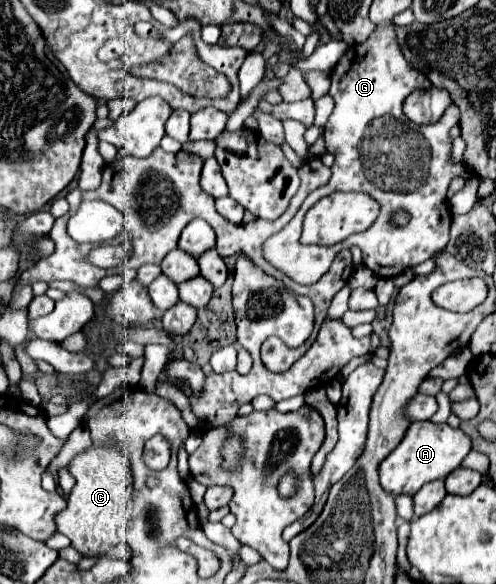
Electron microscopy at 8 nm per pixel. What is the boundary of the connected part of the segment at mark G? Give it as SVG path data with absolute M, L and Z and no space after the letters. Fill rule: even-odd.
M383 24L377 26L377 30L367 38L367 42L361 42L359 46L353 46L345 52L345 56L339 60L339 64L333 68L331 74L331 90L329 94L335 100L335 108L333 114L329 116L327 124L325 124L325 146L327 152L335 154L335 164L331 166L331 180L327 182L327 186L311 192L307 196L307 200L303 202L303 206L299 208L299 212L295 214L295 218L277 234L269 236L263 244L263 258L277 270L281 270L285 276L289 276L293 282L297 284L315 284L321 276L328 272L335 254L343 248L351 248L351 246L359 246L363 252L363 264L367 268L371 268L379 278L395 278L399 276L403 270L413 268L429 258L433 258L433 254L439 248L445 248L445 244L449 242L449 224L451 224L451 214L447 208L447 188L449 182L457 176L463 178L471 178L473 172L467 166L465 160L455 162L451 158L451 144L453 138L449 134L449 130L459 122L459 108L455 104L451 104L451 108L443 114L443 118L431 126L415 126L407 120L407 116L403 114L401 106L403 100L407 98L407 94L411 94L413 90L421 90L431 86L431 82L427 82L427 76L421 74L419 70L415 70L401 54L399 44L395 40L395 32L391 30L391 24ZM335 192L365 192L369 194L379 206L379 218L371 224L371 228L367 228L365 232L353 234L343 242L337 242L335 246L319 246L319 244L301 244L301 228L303 228L303 218L307 214L307 210L319 202L323 196L335 194ZM395 210L407 210L411 214L411 222L403 228L391 228L387 226L387 218L391 216L391 212Z

